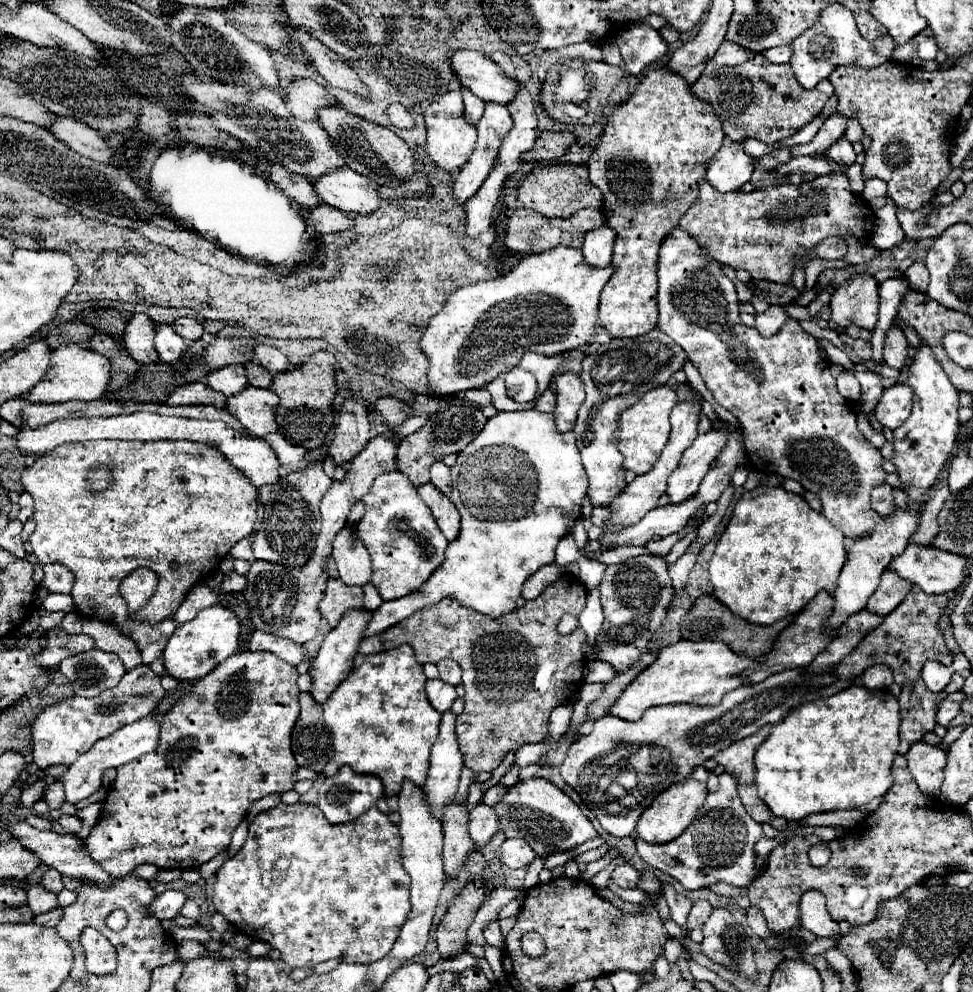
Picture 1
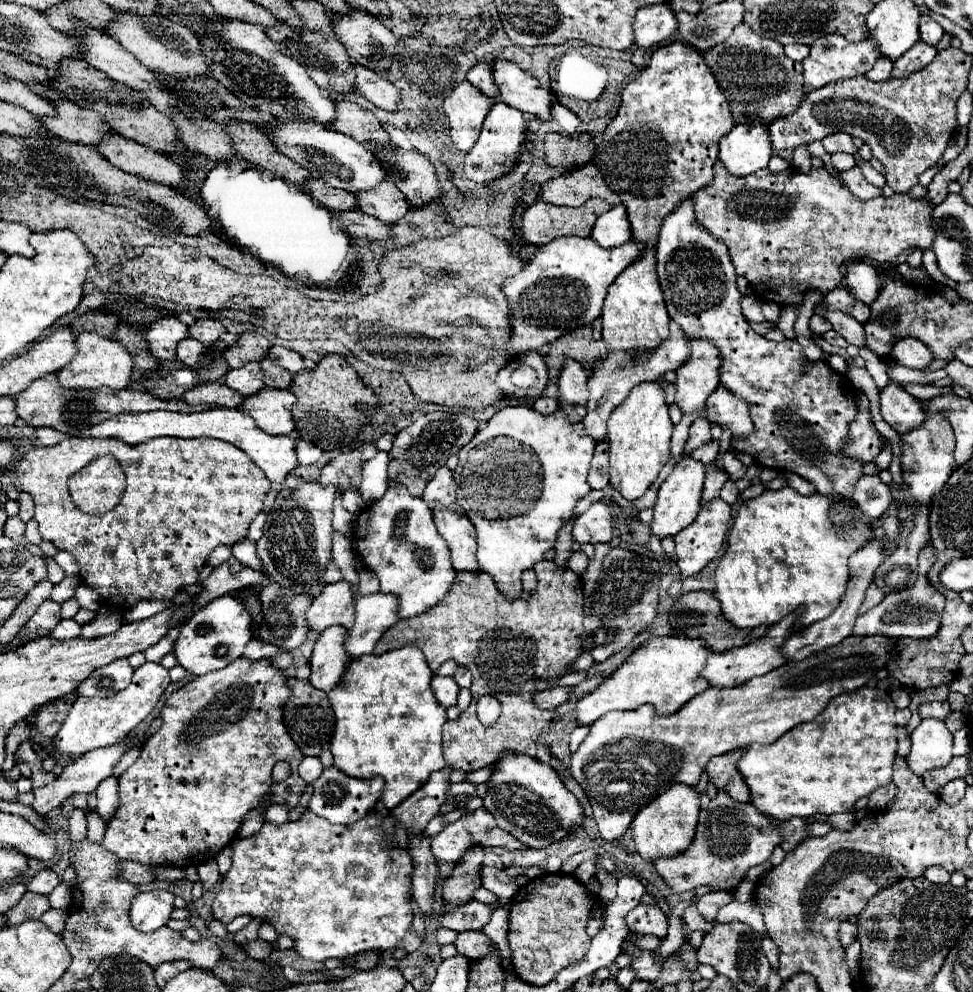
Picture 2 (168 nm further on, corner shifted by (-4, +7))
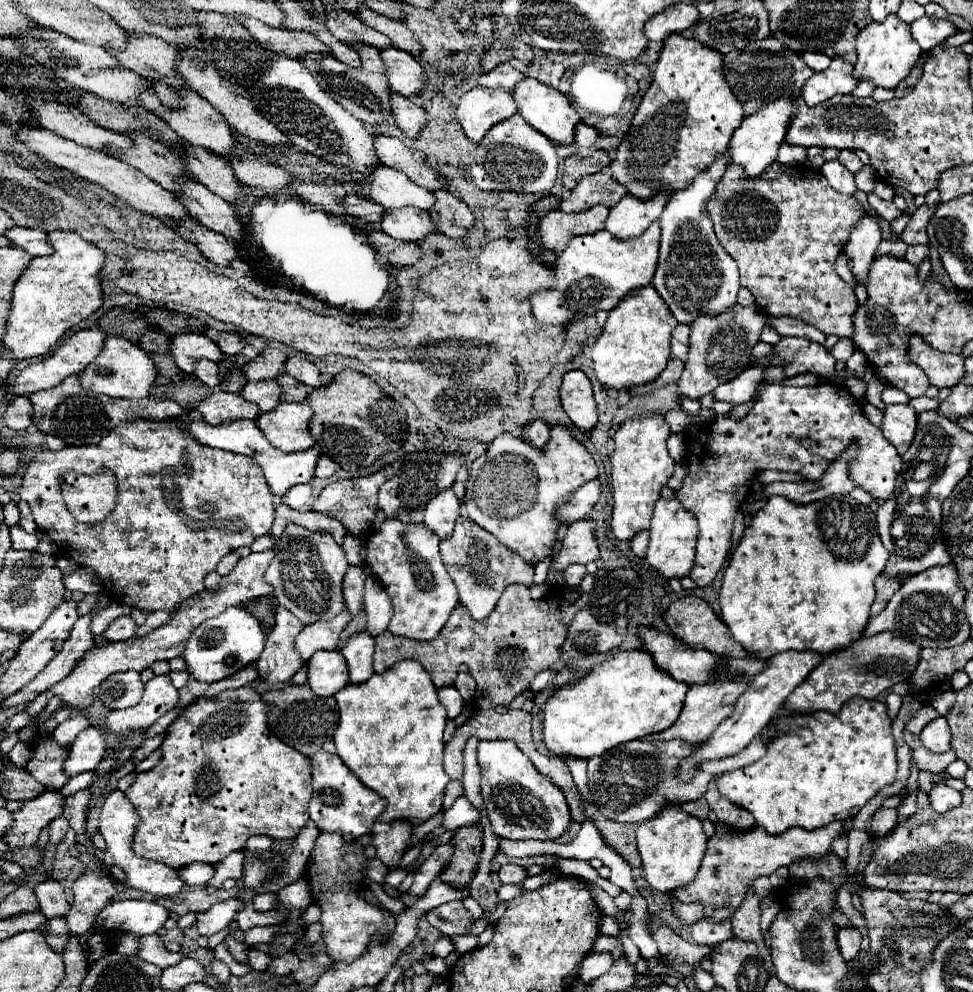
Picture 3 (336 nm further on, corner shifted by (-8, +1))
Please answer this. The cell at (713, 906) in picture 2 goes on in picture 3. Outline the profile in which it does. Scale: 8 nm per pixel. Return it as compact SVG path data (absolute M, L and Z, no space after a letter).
M673 899L671 907L683 925L693 925L703 919L703 905L699 903L679 903L677 899Z

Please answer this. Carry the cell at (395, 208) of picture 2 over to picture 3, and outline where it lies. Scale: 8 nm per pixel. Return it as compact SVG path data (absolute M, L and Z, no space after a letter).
M403 207L403 209L387 211L387 215L379 223L379 227L387 235L391 235L393 239L409 241L409 243L411 241L419 243L423 237L437 231L435 221L431 219L429 211L415 209L415 207Z

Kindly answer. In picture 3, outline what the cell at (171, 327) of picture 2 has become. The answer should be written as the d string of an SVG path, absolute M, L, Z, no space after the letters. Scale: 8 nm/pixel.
M199 333L171 337L171 353L175 357L177 367L185 373L193 373L193 365L199 359L211 359L217 363L223 357L221 349L209 337Z

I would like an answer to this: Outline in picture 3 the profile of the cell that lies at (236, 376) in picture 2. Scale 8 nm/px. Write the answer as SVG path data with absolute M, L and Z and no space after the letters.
M257 381L247 383L241 391L243 399L255 403L263 413L275 411L275 407L281 403L281 387L277 381Z

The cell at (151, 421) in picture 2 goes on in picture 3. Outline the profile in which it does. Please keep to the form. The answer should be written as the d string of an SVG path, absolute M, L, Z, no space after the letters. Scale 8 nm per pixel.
M241 419L241 421L227 421L227 423L221 423L221 425L209 425L205 421L201 423L185 423L187 431L203 445L209 445L209 447L219 447L219 449L225 449L225 451L233 451L233 453L239 453L239 455L247 455L251 459L255 459L261 469L263 469L263 475L267 479L267 485L271 487L271 491L275 495L285 495L293 485L299 485L299 483L309 483L313 477L315 477L315 467L317 467L317 461L321 457L321 451L319 447L311 447L307 451L299 451L299 453L283 453L279 449L275 449L267 439L265 435L261 433L261 429L257 427L255 421L247 421L247 419Z

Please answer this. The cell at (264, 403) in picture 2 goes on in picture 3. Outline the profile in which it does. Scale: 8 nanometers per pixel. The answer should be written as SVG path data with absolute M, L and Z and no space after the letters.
M283 401L275 411L263 413L257 423L273 447L285 453L295 453L315 445L315 439L309 433L311 417L313 411L307 403Z

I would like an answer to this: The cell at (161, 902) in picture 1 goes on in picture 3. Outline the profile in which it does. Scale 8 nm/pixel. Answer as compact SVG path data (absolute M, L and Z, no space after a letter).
M113 901L99 913L99 919L109 931L131 931L139 937L161 929L169 913L163 905L153 901Z

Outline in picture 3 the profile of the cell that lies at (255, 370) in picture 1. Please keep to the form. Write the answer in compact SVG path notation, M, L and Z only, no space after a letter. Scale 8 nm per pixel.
M283 373L281 377L277 377L277 383L283 387L283 393L281 393L281 401L287 401L287 403L303 403L309 395L309 387L299 383L297 379L293 379L291 375Z

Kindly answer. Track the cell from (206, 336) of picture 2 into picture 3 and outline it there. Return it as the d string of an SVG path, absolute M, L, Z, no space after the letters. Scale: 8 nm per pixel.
M219 333L215 343L225 355L239 355L245 347L245 341L237 333Z

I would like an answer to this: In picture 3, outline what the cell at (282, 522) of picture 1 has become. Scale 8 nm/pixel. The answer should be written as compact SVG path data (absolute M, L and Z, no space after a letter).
M291 527L293 531L285 535L281 545L275 545L275 559L267 569L267 583L275 589L275 599L287 607L299 621L311 625L315 621L333 619L345 609L343 601L343 577L349 569L345 551L335 543L331 535L311 533L305 529Z

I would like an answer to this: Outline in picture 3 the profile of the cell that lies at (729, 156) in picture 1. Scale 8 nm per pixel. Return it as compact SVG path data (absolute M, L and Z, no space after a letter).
M795 99L769 101L759 111L755 111L755 115L743 117L741 125L735 129L731 143L729 143L729 155L731 155L733 163L737 163L745 169L745 175L759 177L767 169L767 165L771 165L777 159L777 149L785 141L787 127L789 127L791 119L795 117L793 103L795 103Z

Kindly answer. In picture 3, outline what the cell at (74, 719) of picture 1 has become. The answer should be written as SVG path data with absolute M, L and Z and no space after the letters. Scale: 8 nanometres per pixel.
M155 675L149 683L145 683L145 695L139 705L113 711L107 715L105 729L117 737L131 735L137 729L151 727L163 713L175 709L179 703L179 693L173 687L167 675Z

